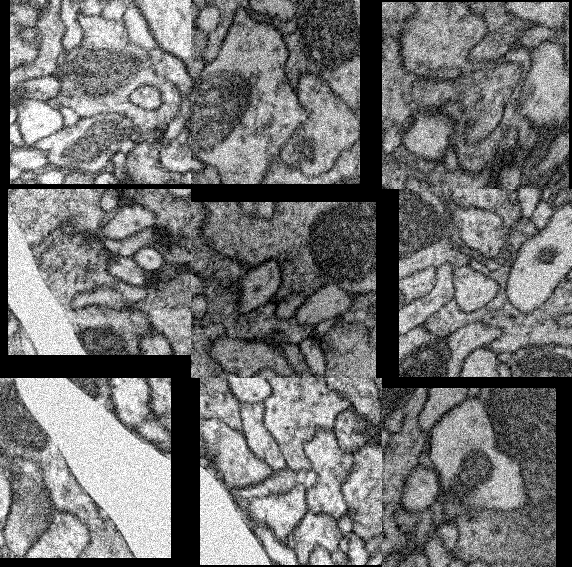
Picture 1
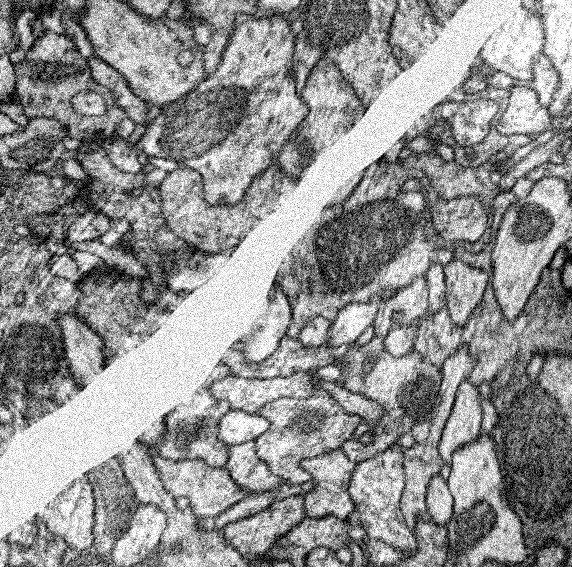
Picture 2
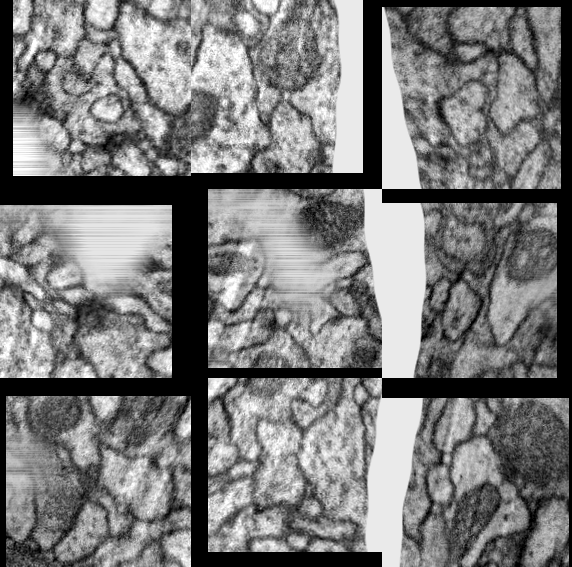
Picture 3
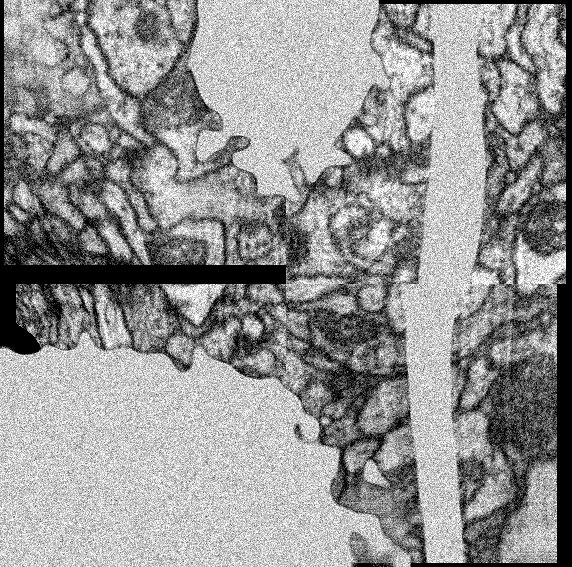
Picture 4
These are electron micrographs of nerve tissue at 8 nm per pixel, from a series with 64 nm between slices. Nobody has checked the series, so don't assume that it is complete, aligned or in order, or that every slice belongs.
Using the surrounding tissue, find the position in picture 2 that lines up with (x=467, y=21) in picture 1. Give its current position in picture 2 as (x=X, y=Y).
(x=432, y=20)

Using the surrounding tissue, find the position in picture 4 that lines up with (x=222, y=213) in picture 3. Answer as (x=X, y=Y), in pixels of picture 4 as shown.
(x=179, y=191)

